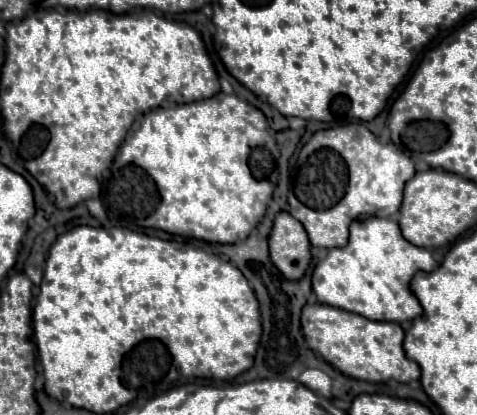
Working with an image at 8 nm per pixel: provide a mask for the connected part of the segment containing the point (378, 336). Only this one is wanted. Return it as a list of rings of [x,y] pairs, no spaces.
[[[305,305],[303,307],[303,335],[307,337],[307,345],[321,353],[323,359],[335,365],[341,373],[381,383],[395,379],[399,383],[409,383],[421,377],[421,367],[407,359],[403,351],[403,337],[405,331],[399,323],[391,321],[371,321],[357,313],[349,313],[331,305]]]

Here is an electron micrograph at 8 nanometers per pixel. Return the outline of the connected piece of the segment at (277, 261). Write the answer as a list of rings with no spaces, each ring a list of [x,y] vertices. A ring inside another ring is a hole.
[[[285,211],[275,217],[269,251],[273,265],[291,279],[301,279],[311,263],[311,243],[305,227]]]

